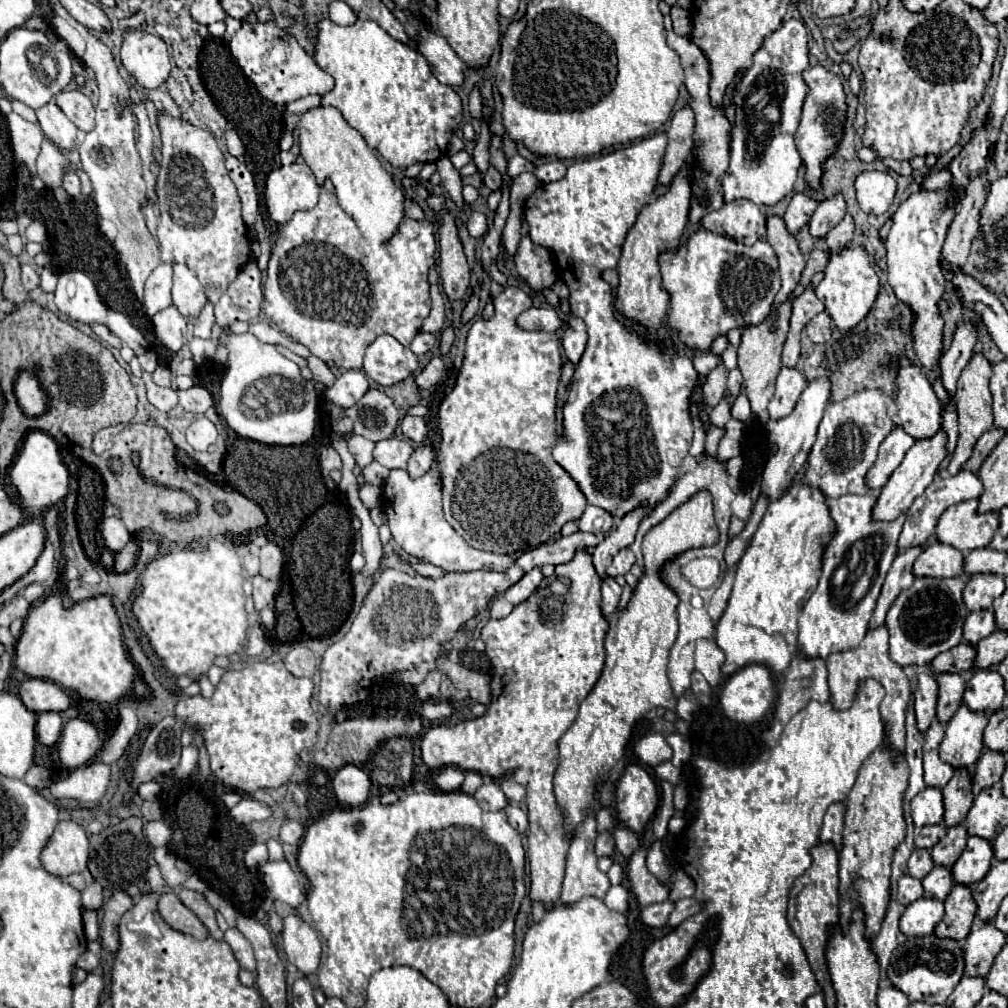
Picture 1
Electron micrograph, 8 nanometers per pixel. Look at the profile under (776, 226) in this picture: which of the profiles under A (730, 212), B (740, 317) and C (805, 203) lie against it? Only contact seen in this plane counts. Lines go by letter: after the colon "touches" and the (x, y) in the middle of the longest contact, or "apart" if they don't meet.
A: touches (765, 227)
B: touches (778, 268)
C: touches (786, 227)

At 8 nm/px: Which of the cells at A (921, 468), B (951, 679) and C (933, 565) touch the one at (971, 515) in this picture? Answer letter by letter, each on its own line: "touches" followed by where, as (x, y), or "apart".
A: apart
B: apart
C: touches (952, 546)

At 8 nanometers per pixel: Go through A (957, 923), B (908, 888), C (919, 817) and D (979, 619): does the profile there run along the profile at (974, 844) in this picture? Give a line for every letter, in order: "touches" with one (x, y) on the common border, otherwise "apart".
A: touches (963, 884)
B: apart
C: apart
D: apart

